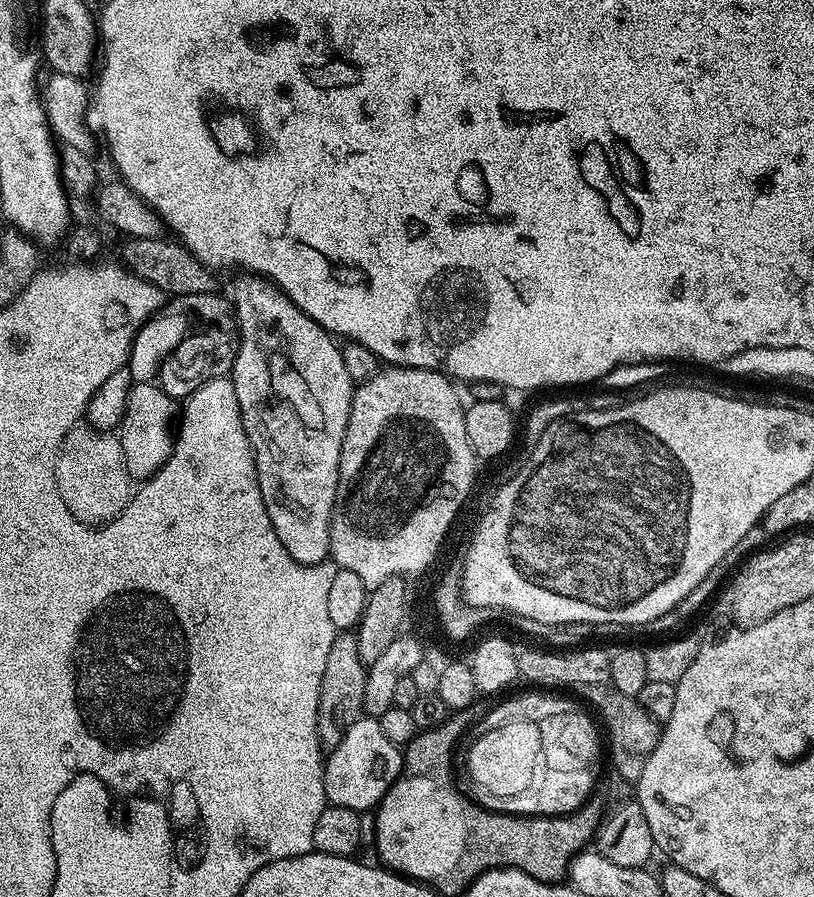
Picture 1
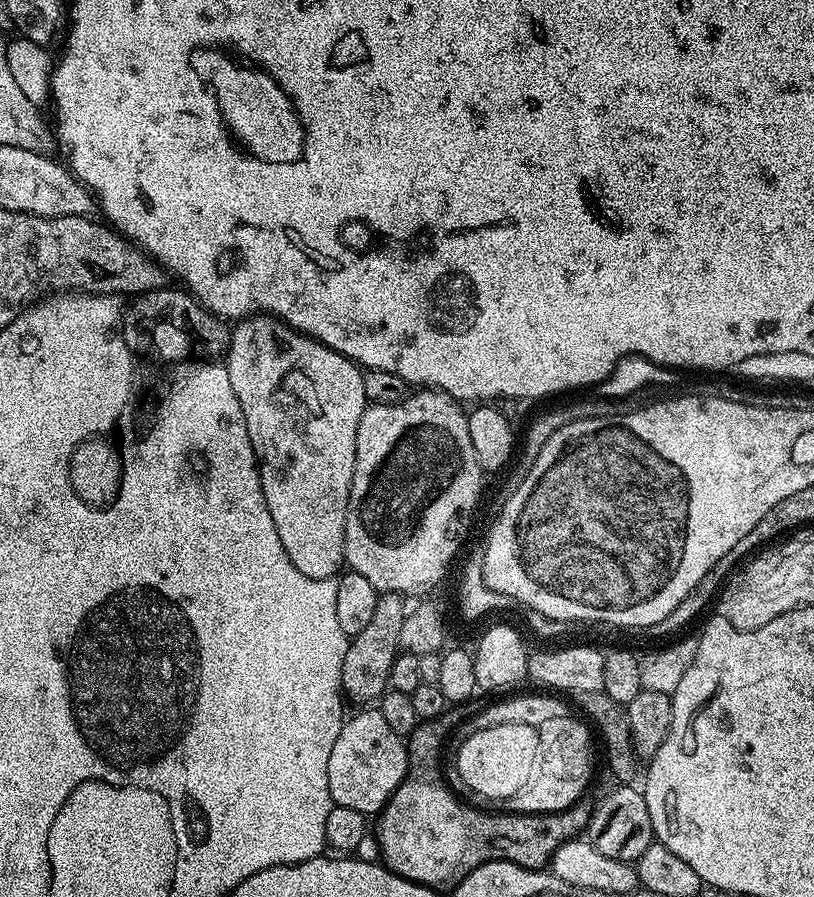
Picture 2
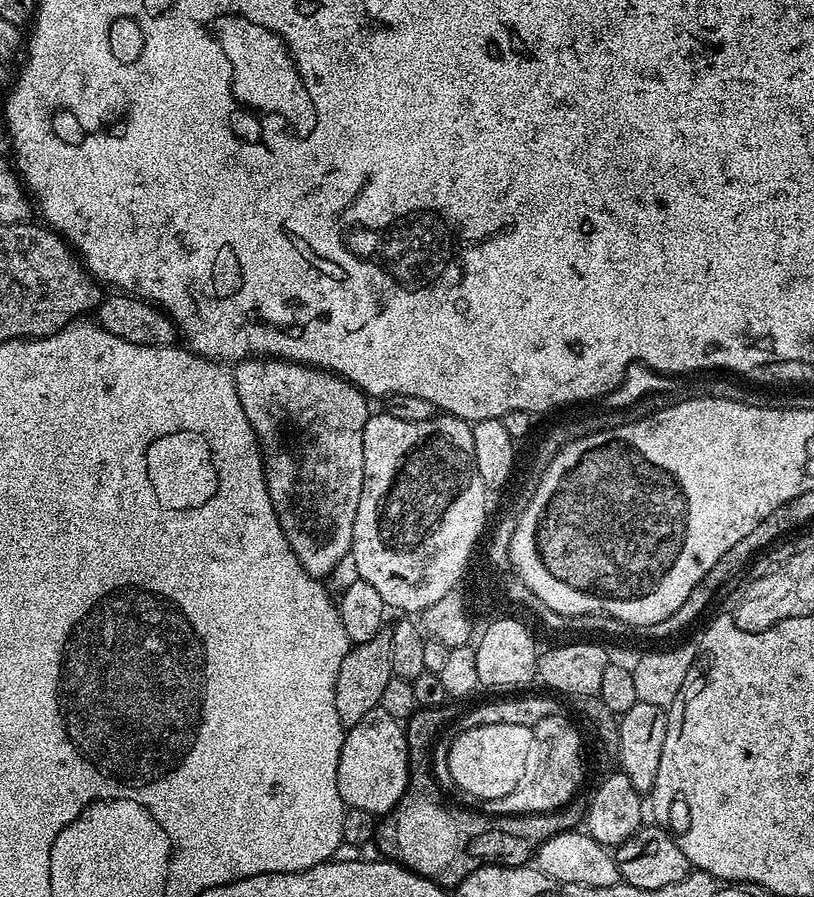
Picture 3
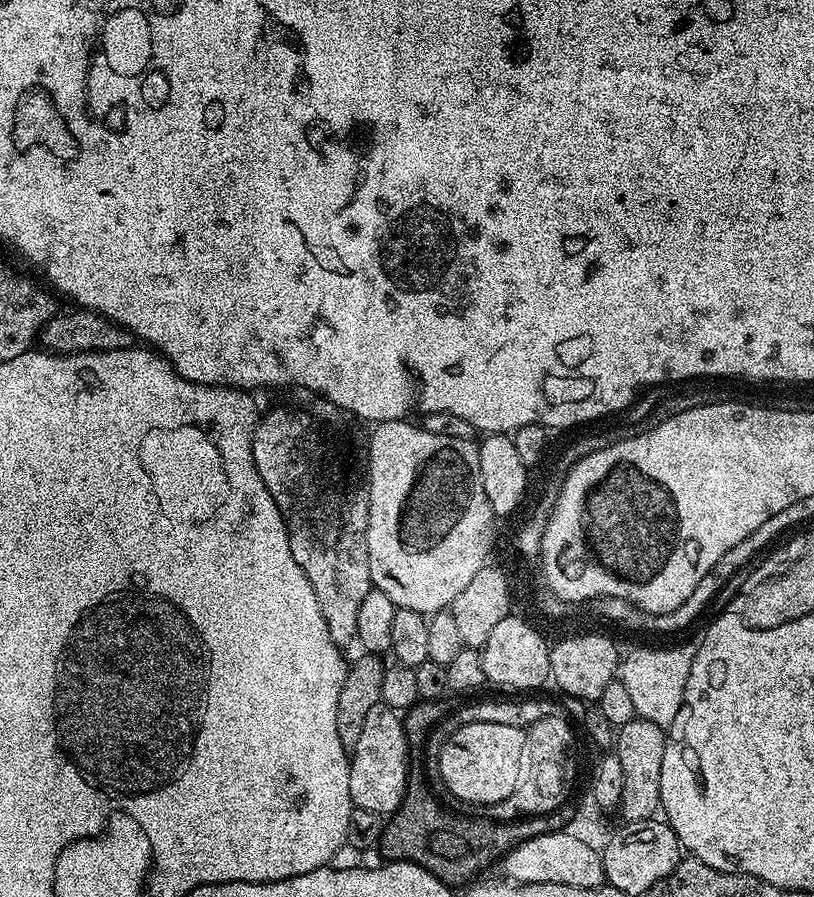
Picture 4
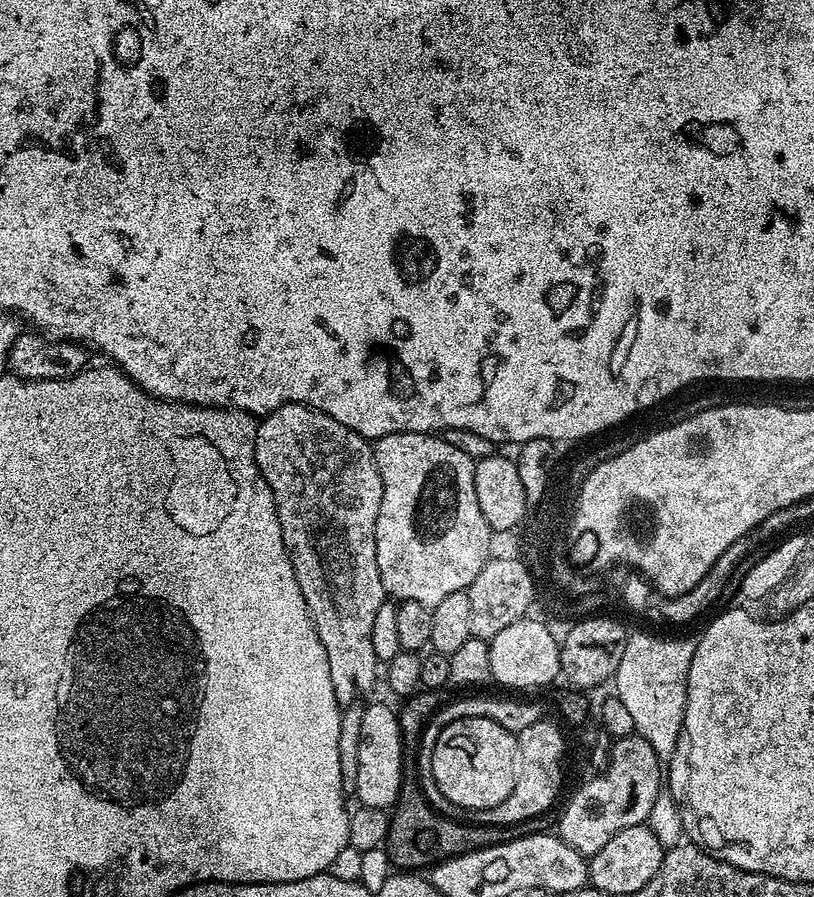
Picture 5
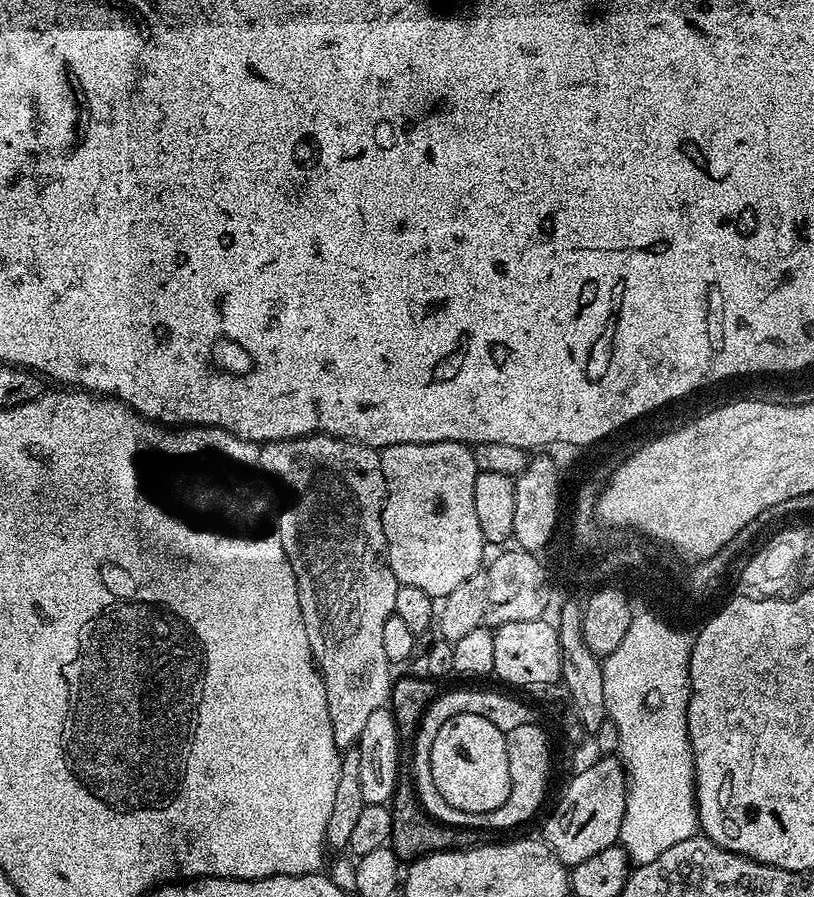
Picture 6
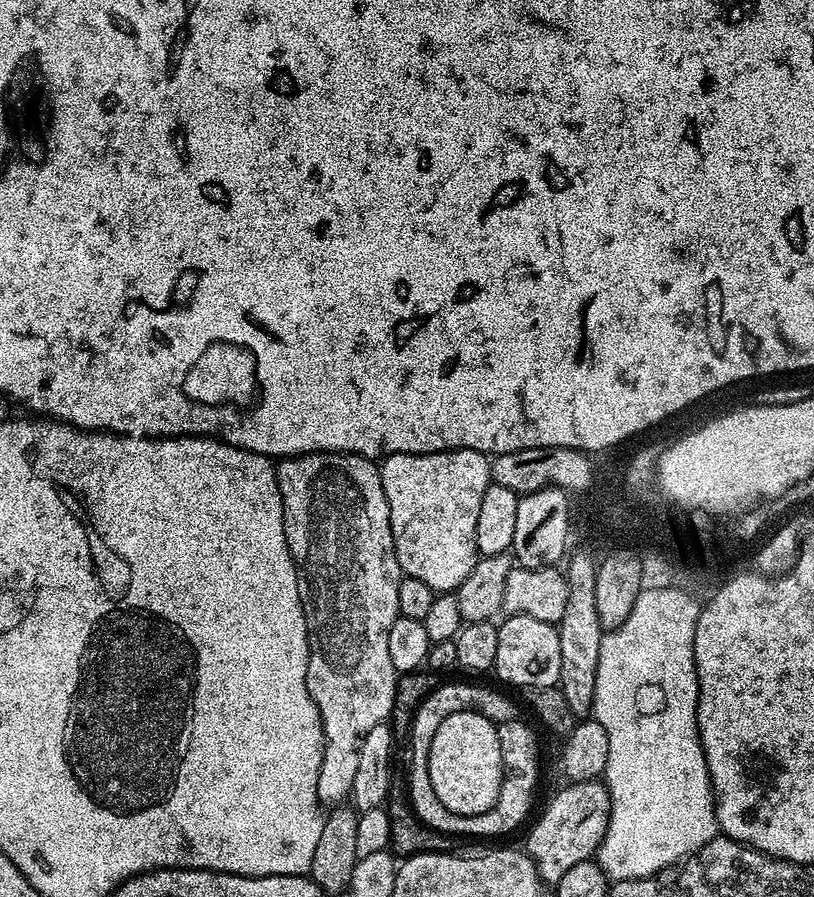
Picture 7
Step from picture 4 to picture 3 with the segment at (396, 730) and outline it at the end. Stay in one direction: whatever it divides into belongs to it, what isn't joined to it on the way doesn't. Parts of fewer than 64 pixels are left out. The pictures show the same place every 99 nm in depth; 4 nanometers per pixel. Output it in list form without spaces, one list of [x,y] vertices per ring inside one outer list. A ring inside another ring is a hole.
[[[381,706],[370,710],[358,726],[347,729],[338,758],[338,794],[348,808],[366,810],[371,816],[383,818],[399,804],[402,794],[408,788],[408,743],[404,737],[405,725],[400,724]]]

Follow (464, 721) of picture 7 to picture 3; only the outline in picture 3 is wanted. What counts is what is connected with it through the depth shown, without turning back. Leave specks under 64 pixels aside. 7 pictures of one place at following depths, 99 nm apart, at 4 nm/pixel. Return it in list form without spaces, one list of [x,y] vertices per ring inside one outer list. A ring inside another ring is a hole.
[[[483,724],[476,729],[466,730],[458,734],[452,741],[449,750],[449,772],[452,783],[458,789],[476,796],[477,801],[502,798],[518,786],[522,778],[522,770],[526,770],[526,754],[530,754],[532,730],[526,724]]]

